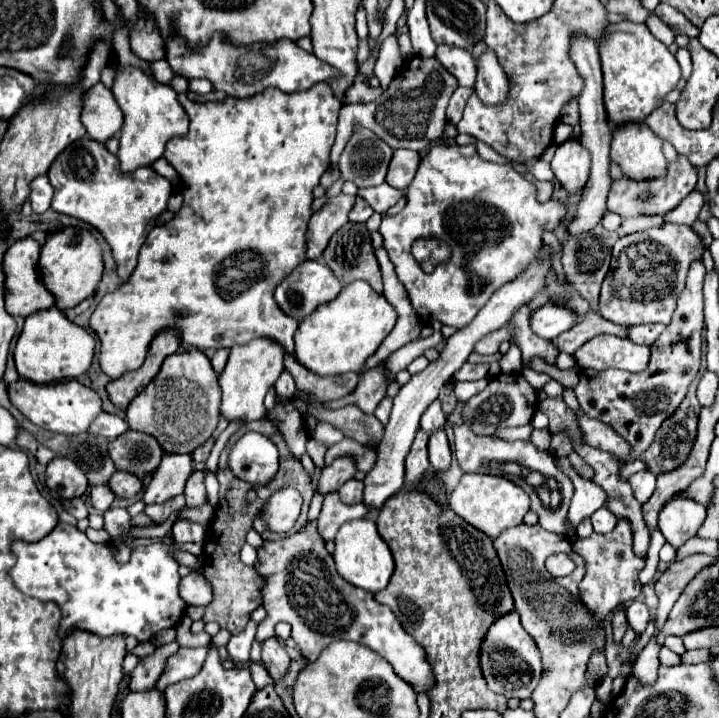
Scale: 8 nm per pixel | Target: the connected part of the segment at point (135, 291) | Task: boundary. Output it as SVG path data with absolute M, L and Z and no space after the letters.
M316 84L310 90L292 92L292 94L280 92L278 88L266 88L248 98L226 96L222 102L202 102L200 104L200 102L188 100L186 94L178 94L178 100L190 118L190 126L184 136L174 136L172 140L168 140L164 158L176 168L180 180L184 180L182 182L184 204L170 222L166 222L164 226L152 228L144 246L140 248L138 266L132 272L132 276L120 288L106 294L98 302L98 306L90 318L90 328L96 332L96 336L100 340L100 366L110 378L120 378L122 374L126 374L130 370L138 370L148 356L150 342L162 330L176 330L180 334L182 348L196 348L196 350L232 348L234 344L248 344L250 340L264 336L264 338L274 338L278 344L284 344L286 352L294 352L294 332L298 328L298 322L292 320L290 316L286 316L278 308L272 292L276 290L276 284L280 284L280 280L284 280L284 276L290 276L290 272L306 260L306 228L308 228L308 220L312 216L312 200L314 200L312 188L318 186L322 174L330 166L330 148L336 138L338 110L342 104L338 102L338 98L334 96L334 92L328 84Z

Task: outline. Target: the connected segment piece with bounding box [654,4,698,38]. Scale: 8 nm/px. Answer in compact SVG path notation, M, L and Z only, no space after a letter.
M658 4L658 8L654 10L654 14L662 22L666 22L674 30L674 34L686 34L688 38L696 38L698 36L698 28L688 18L684 18L682 12L670 8L668 4Z

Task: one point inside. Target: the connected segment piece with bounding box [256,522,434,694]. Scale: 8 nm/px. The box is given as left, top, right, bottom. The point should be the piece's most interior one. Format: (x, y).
(302, 587)

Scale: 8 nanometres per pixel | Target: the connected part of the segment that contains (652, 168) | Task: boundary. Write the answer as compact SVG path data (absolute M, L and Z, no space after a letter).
M622 124L622 128L614 128L610 156L622 168L622 172L634 180L658 178L666 172L668 166L662 154L662 140L646 124Z

